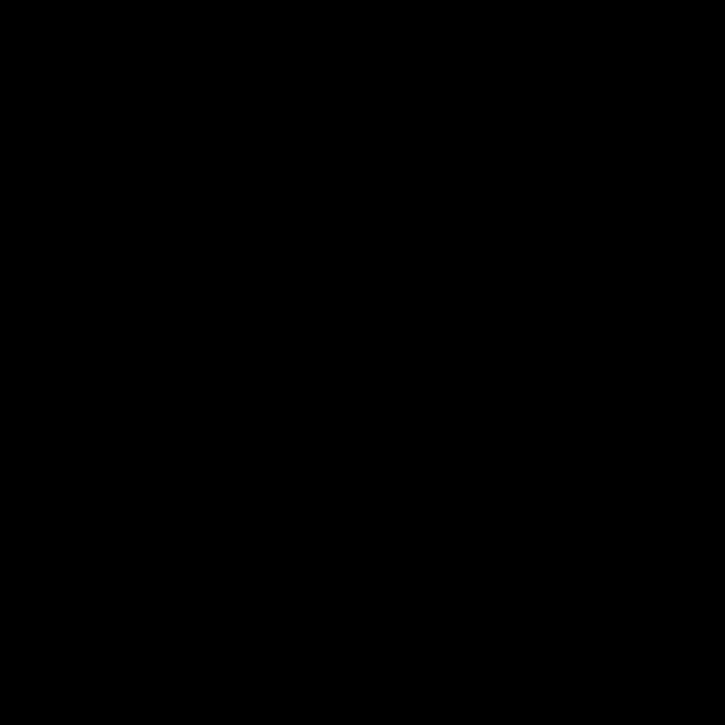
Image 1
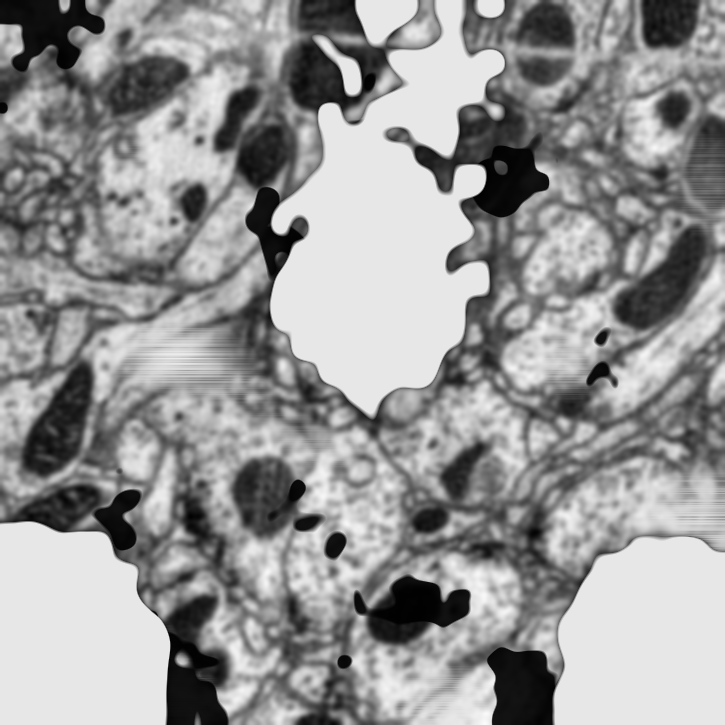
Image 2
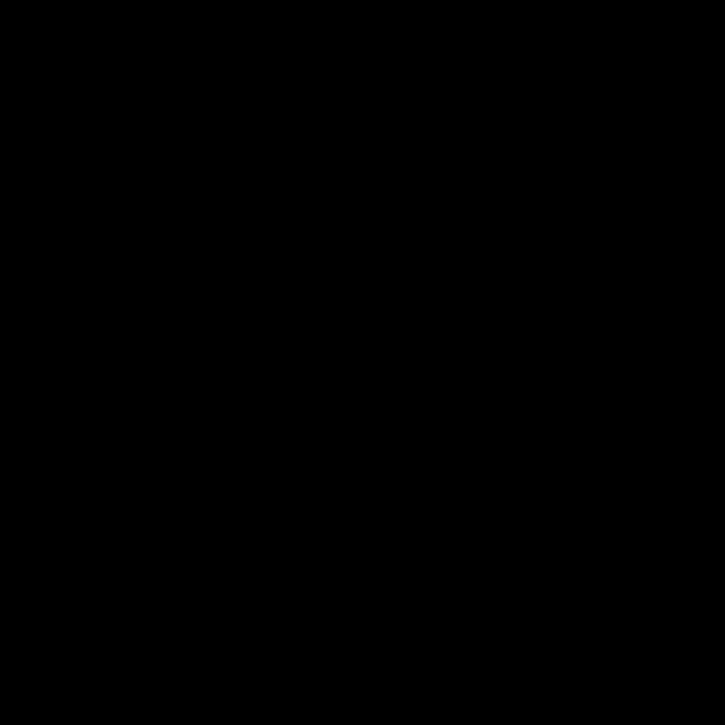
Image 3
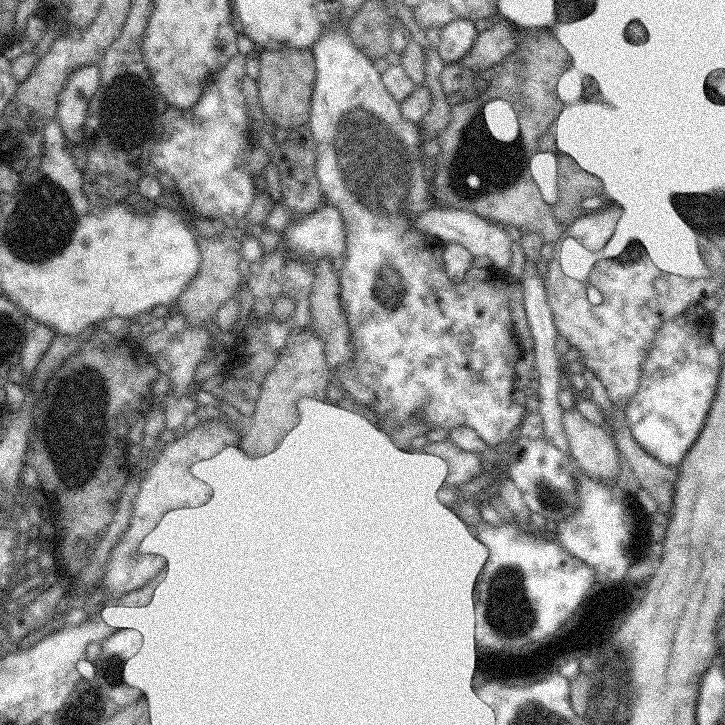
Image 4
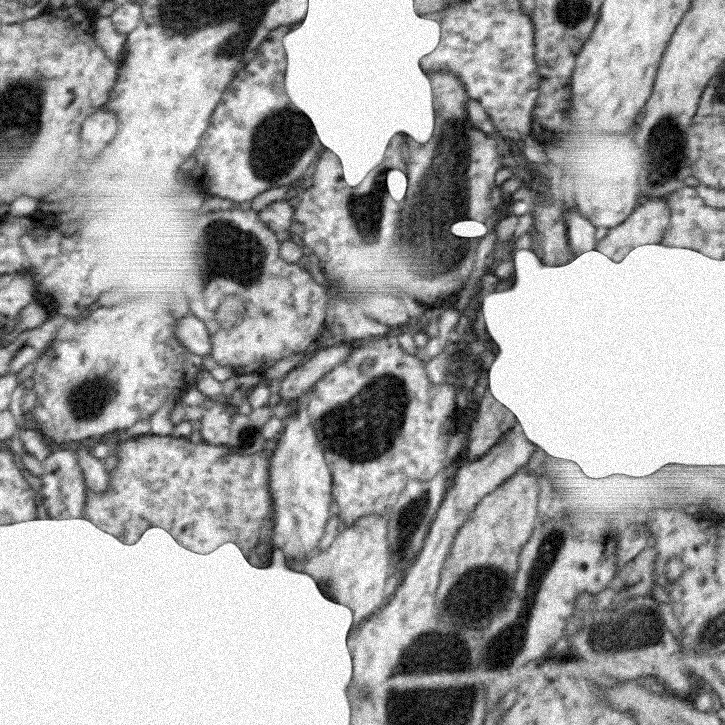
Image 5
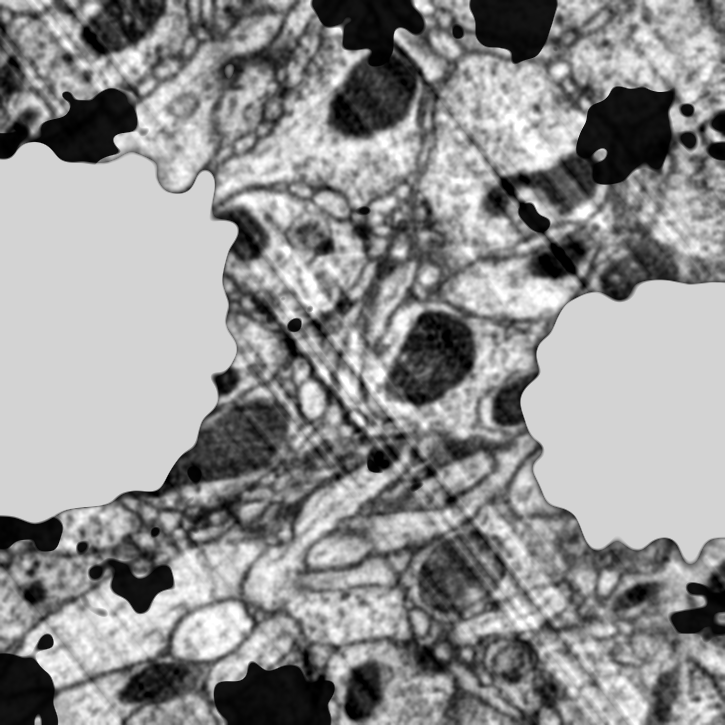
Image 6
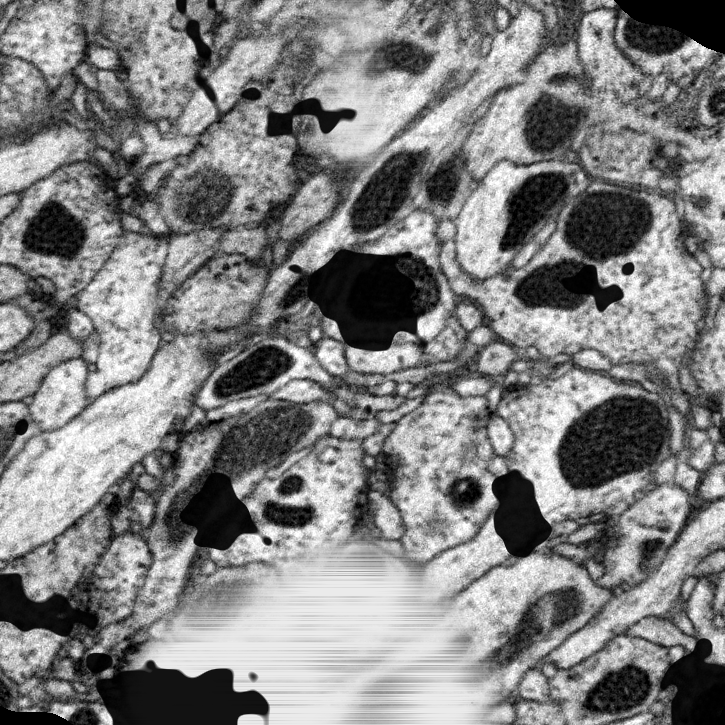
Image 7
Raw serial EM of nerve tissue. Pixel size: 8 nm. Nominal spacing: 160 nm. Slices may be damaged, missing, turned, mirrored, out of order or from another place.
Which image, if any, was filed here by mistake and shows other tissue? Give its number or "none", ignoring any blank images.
4

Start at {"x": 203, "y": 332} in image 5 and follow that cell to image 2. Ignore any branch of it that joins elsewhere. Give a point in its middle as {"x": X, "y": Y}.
{"x": 540, "y": 436}

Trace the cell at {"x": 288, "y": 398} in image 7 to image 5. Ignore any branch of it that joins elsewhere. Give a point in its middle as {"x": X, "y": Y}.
{"x": 383, "y": 306}

